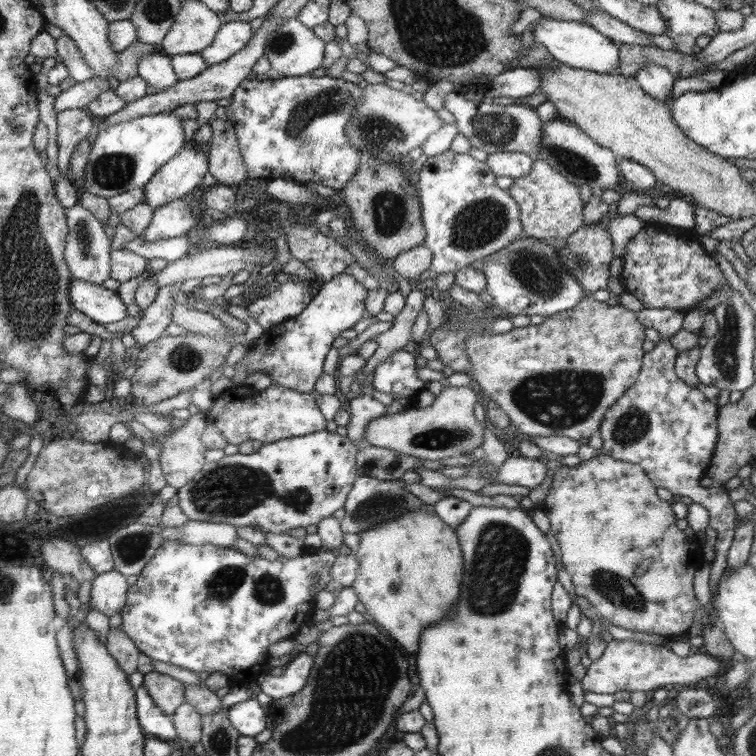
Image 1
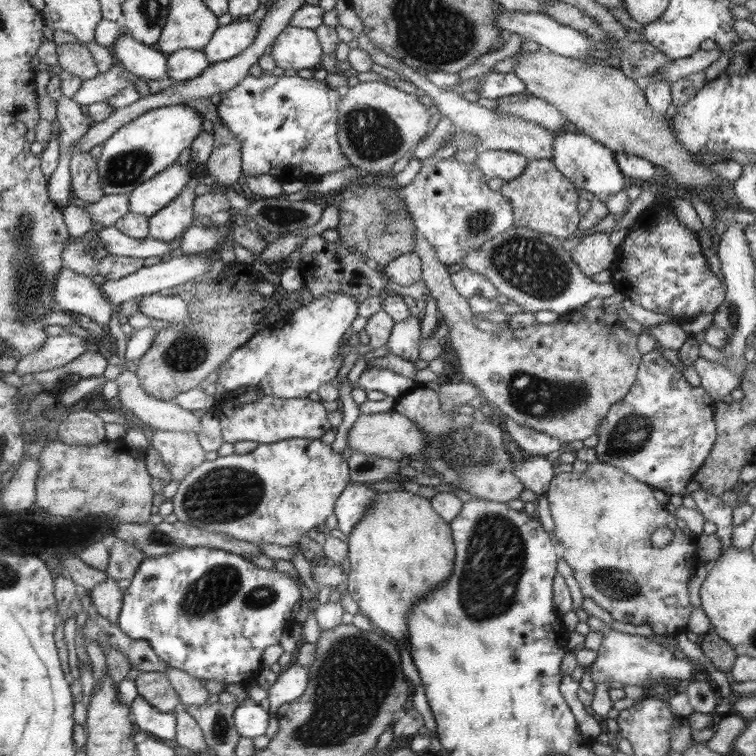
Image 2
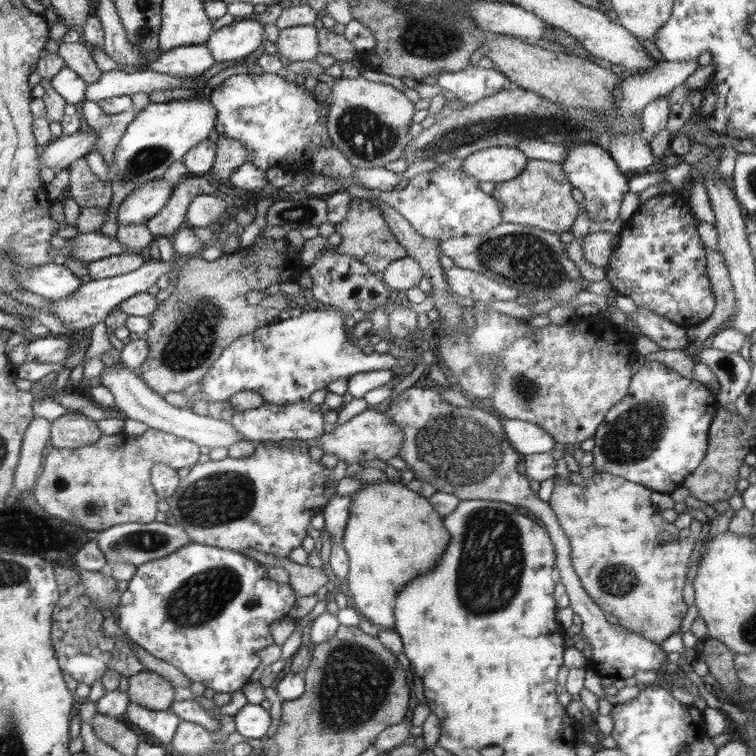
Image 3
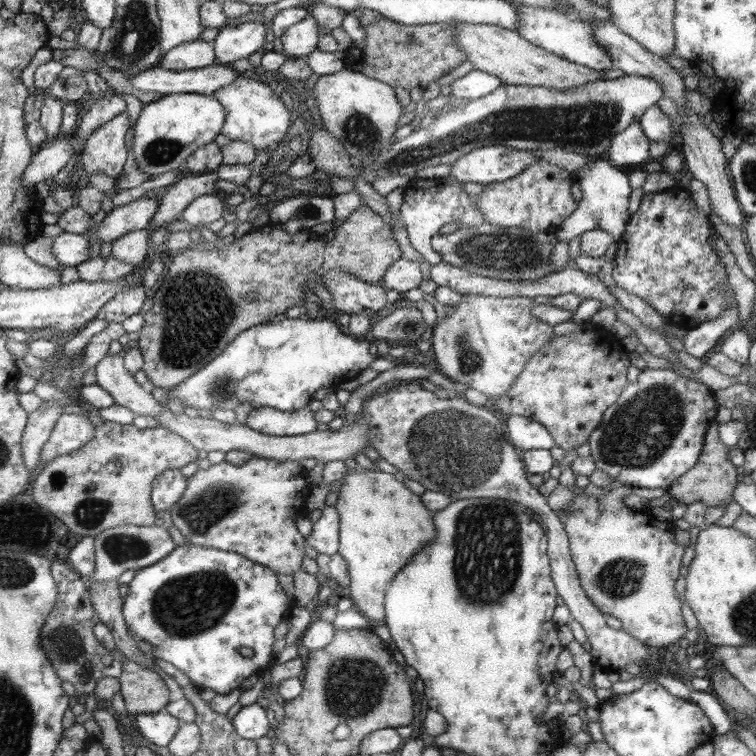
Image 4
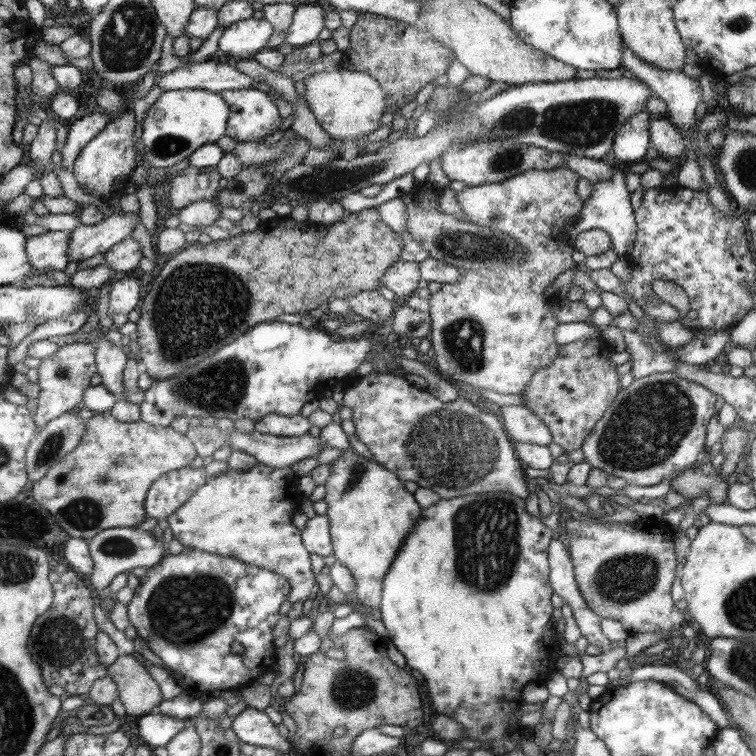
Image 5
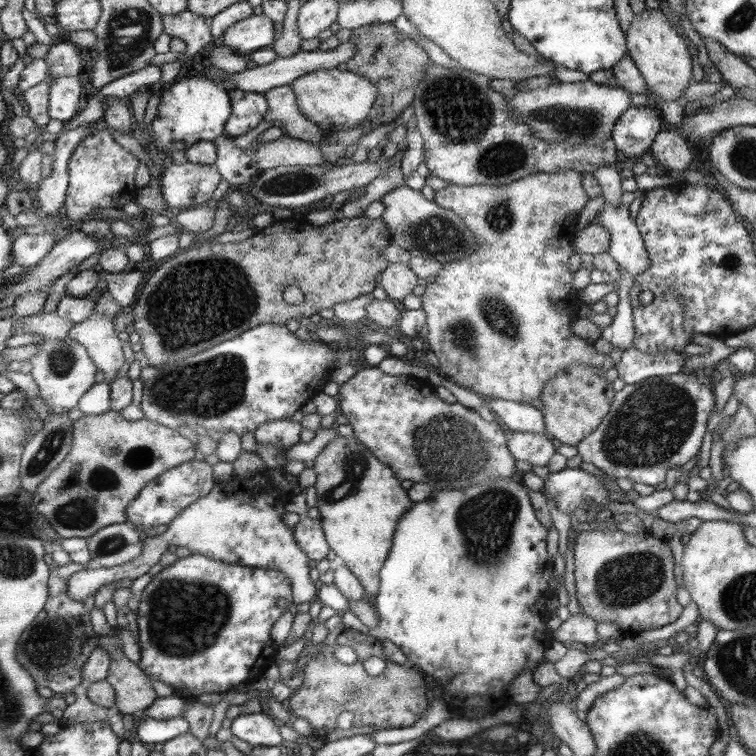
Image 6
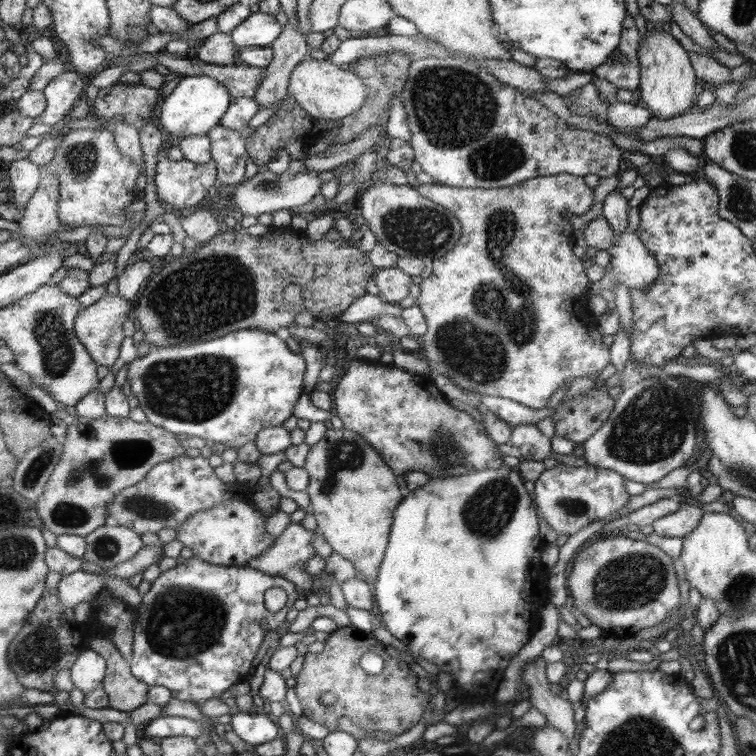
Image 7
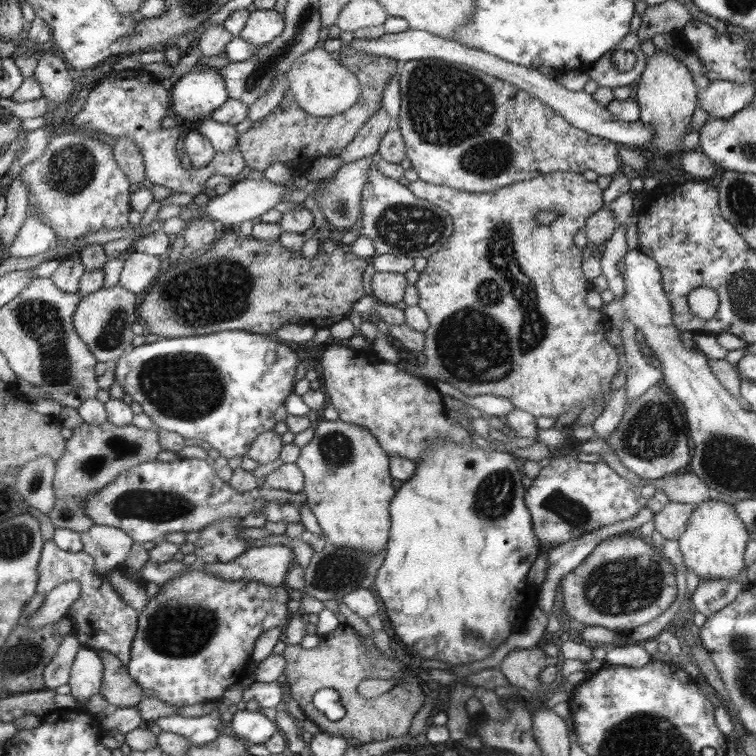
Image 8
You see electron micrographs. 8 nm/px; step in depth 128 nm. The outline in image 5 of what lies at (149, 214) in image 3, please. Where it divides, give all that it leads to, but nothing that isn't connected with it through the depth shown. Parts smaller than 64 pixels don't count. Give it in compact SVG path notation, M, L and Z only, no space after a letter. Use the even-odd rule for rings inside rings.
M138 212L126 213L126 215L114 213L94 226L80 224L74 227L68 234L69 267L73 269L74 265L83 259L100 254L100 252L105 253L124 238L130 237L139 216Z

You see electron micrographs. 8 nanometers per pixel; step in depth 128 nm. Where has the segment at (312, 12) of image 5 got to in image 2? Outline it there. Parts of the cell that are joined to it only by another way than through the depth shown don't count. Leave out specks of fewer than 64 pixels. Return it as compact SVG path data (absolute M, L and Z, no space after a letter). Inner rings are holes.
M288 26L274 40L271 56L284 71L316 70L322 65L324 50L315 30Z

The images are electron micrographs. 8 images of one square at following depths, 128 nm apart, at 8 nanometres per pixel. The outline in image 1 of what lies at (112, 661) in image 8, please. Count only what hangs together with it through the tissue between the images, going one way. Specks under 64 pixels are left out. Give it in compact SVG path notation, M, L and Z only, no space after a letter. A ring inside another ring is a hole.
M150 671L144 675L143 687L164 714L173 715L176 709L185 702L185 684L180 682L180 679Z

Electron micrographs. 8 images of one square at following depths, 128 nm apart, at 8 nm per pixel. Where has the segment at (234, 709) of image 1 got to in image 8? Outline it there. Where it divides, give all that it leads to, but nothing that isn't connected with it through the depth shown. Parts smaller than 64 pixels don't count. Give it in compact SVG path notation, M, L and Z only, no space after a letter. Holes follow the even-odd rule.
M237 710L236 713L227 717L231 723L233 734L252 744L264 744L278 732L276 722L268 720L262 712L258 714L258 712Z

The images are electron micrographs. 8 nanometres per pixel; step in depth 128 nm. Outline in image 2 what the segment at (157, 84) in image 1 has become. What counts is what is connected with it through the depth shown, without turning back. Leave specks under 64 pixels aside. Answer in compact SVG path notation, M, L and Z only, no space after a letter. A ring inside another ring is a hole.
M122 34L110 51L113 57L122 63L122 67L132 75L146 81L167 79L167 56L155 46L148 47L128 34Z

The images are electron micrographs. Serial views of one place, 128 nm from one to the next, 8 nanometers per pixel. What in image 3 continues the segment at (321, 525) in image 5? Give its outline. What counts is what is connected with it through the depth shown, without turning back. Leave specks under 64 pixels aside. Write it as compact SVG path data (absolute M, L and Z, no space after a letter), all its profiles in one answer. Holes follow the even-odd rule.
M352 494L349 496L334 495L322 515L322 527L332 538L332 544L342 543L346 532L348 518L351 517Z

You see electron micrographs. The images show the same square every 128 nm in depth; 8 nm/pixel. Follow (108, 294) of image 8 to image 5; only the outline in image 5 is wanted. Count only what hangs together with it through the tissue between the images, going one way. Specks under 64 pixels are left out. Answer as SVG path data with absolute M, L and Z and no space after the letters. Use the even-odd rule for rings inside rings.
M98 328L90 330L90 332L78 331L67 335L56 335L50 340L60 345L68 343L89 342L93 344L95 350L95 365L99 369L97 379L102 386L105 386L112 394L115 394L118 400L123 400L123 392L125 391L122 378L122 370L127 366L126 354L122 352L120 346L112 344L105 337L105 330Z

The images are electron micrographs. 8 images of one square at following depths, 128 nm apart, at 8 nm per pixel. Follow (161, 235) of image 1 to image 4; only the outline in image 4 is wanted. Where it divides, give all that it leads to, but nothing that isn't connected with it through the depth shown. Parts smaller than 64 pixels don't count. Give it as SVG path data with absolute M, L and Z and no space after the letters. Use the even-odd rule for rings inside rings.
M212 171L201 175L185 173L169 186L169 190L160 202L157 212L153 217L151 226L158 230L162 226L180 219L184 209L199 196L214 194L218 174Z

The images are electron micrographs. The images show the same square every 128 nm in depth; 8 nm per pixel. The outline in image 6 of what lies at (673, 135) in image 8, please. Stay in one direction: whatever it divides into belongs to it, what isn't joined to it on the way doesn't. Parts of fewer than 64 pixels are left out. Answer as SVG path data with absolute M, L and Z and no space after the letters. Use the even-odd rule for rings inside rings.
M646 8L640 15L634 15L634 21L630 24L626 36L627 54L644 77L650 91L654 93L654 98L650 101L650 104L659 109L660 104L658 103L660 103L660 100L680 100L682 94L686 91L686 87L692 83L692 78L694 78L692 76L692 58L686 50L685 41L680 38L677 32L672 30L670 20L666 20L662 10Z

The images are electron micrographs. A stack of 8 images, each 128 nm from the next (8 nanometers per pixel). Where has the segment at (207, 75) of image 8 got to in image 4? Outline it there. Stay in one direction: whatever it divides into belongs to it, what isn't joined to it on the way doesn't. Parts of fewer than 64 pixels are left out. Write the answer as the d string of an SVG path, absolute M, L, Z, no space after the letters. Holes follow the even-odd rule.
M176 93L162 96L160 100L146 103L136 121L132 152L138 168L143 173L162 174L163 172L180 170L187 164L187 159L200 147L215 142L216 136L226 125L226 110L222 103L213 95L197 93Z

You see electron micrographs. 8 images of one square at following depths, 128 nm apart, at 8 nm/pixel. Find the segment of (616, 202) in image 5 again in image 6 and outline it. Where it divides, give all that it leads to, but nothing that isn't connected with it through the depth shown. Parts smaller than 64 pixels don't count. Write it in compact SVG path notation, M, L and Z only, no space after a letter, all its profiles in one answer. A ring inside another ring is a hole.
M636 191L623 192L623 201L621 204L605 202L600 218L594 220L594 222L600 223L603 227L607 227L611 233L611 247L607 250L606 255L614 258L619 264L619 276L616 278L618 282L620 279L620 270L625 270L627 274L636 277L638 274L647 272L649 266L651 266L646 243L643 241L643 233L639 230L638 223L630 218L630 212L628 212L628 207L634 198L636 198Z

